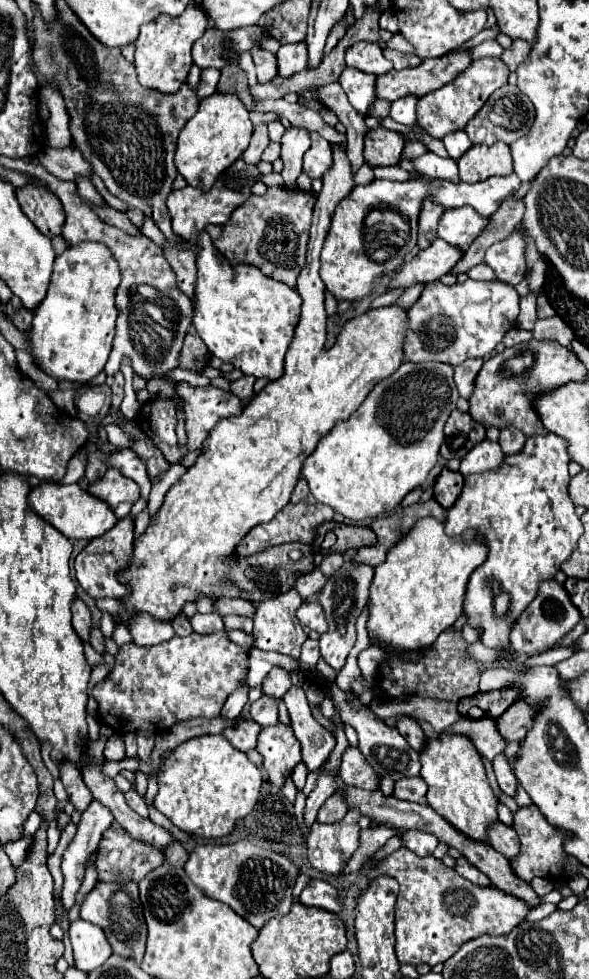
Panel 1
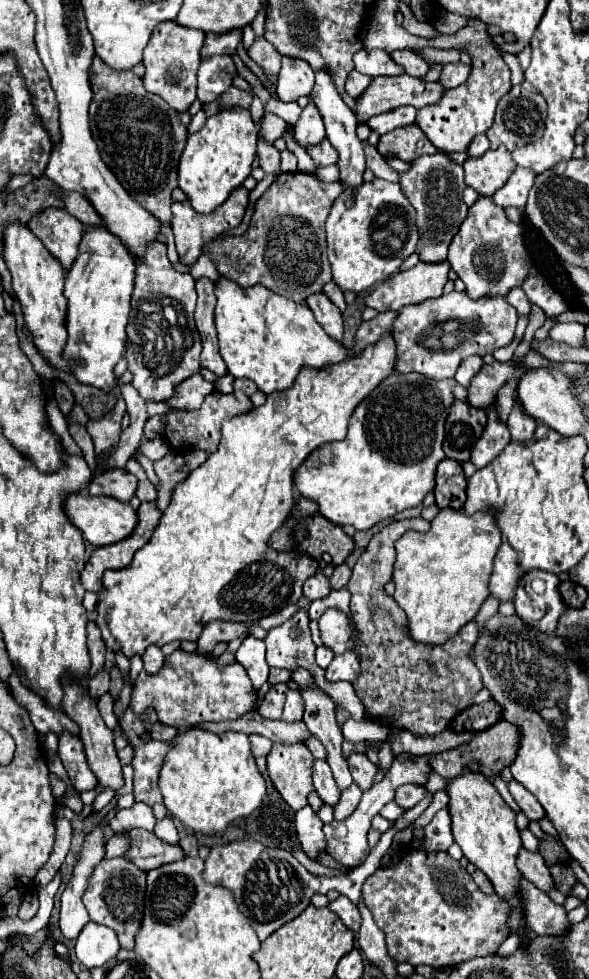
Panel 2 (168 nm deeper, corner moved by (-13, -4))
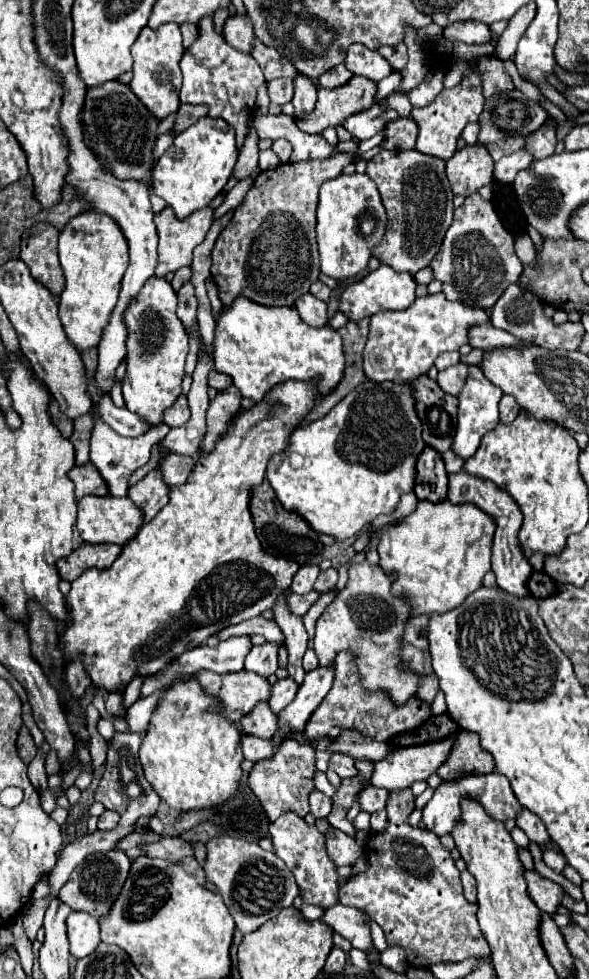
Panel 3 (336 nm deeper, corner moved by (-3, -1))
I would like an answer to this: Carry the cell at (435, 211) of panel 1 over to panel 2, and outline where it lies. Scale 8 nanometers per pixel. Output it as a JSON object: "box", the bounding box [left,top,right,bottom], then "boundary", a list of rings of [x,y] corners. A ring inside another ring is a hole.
{"box":[398,153,468,263],"boundary":[[[444,153],[424,155],[410,163],[410,169],[400,173],[398,181],[404,195],[416,209],[416,227],[420,231],[420,243],[416,245],[416,253],[424,263],[442,263],[448,255],[448,245],[458,233],[462,221],[468,215],[468,207],[462,199],[464,191],[464,169],[460,163],[452,161]]]}

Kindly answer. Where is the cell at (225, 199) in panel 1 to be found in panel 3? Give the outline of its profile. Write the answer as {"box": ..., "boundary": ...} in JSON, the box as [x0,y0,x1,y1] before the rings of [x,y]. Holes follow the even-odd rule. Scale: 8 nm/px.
{"box":[154,206,214,276],"boundary":[[[166,206],[162,212],[154,214],[154,224],[156,224],[158,236],[160,236],[156,274],[166,276],[168,272],[176,272],[182,266],[190,266],[192,264],[192,250],[206,238],[212,222],[214,222],[214,208],[210,208],[210,206],[192,212],[186,220],[178,220],[170,206]]]}

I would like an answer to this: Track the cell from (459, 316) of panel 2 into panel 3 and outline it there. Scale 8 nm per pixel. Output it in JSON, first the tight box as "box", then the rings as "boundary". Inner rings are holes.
{"box":[364,292,490,382],"boundary":[[[442,292],[416,298],[406,310],[382,310],[370,318],[370,336],[364,348],[364,372],[374,382],[412,382],[428,374],[442,352],[460,350],[460,346],[468,344],[470,328],[484,322],[490,322],[486,310],[450,302]]]}

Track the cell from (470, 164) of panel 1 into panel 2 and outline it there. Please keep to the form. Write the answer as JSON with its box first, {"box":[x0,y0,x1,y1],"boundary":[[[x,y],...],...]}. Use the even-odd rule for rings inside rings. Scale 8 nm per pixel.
{"box":[464,147,516,197],"boundary":[[[498,147],[494,151],[486,151],[480,157],[468,157],[464,161],[464,179],[466,185],[478,195],[490,197],[508,181],[514,169],[516,163],[510,151],[506,147]]]}

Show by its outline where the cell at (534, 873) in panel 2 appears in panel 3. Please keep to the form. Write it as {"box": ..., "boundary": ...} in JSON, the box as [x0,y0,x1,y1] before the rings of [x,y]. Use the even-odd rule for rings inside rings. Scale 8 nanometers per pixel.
{"box":[524,870,564,914],"boundary":[[[526,870],[524,876],[526,876],[526,882],[528,882],[528,894],[534,900],[534,904],[544,912],[548,910],[550,914],[554,914],[558,904],[560,904],[562,894],[564,894],[562,886],[540,876],[536,870]]]}

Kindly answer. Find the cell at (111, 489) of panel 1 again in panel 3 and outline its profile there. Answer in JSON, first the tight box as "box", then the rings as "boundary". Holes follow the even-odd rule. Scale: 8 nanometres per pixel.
{"box":[70,464,108,498],"boundary":[[[94,464],[76,466],[70,470],[70,478],[76,484],[76,498],[94,494],[94,496],[108,496],[108,484],[100,476],[100,472],[94,468]]]}

